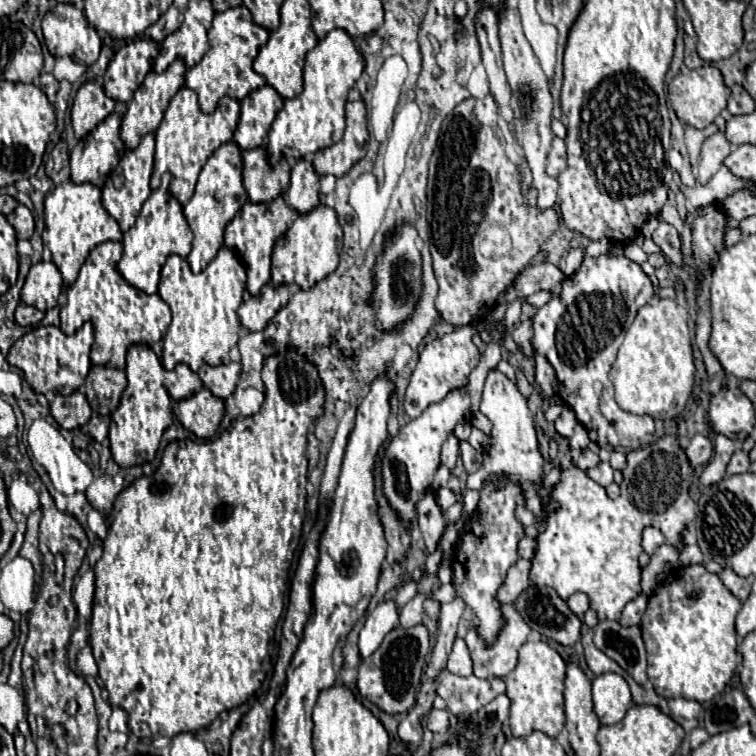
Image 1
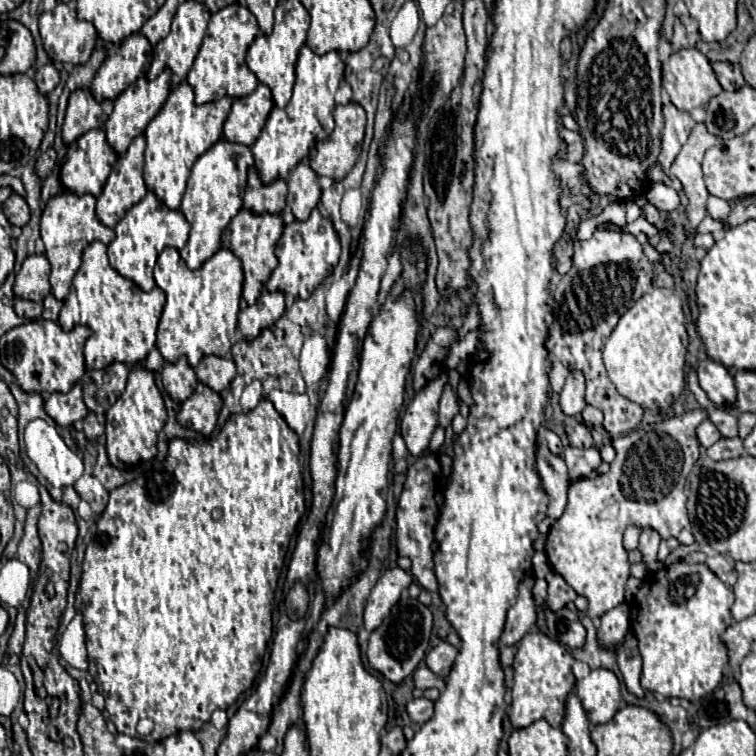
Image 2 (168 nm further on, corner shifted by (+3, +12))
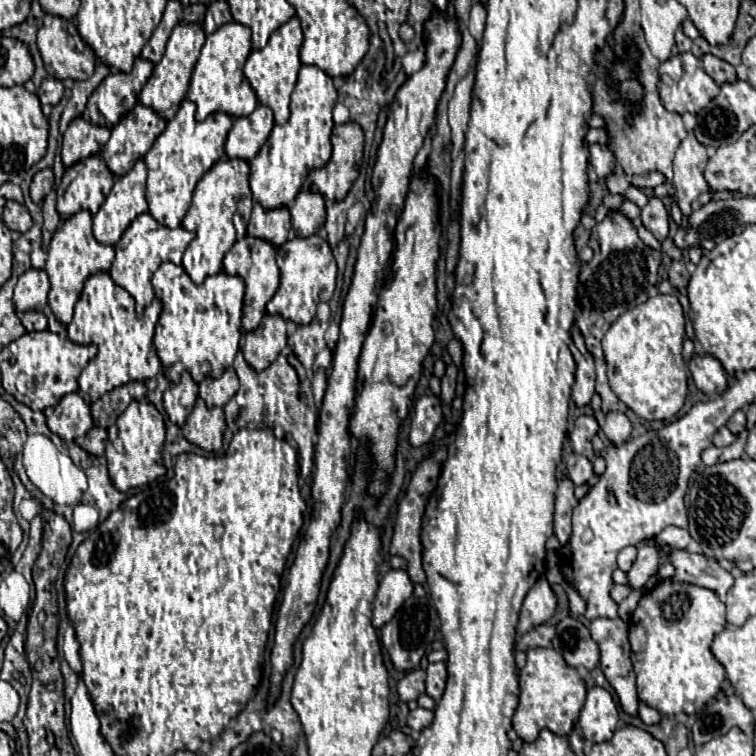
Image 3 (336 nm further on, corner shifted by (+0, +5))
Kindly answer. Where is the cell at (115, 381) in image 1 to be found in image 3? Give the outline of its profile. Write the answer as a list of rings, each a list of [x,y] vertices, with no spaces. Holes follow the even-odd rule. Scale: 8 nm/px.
[[[131,381],[123,387],[109,391],[107,395],[91,403],[91,415],[95,425],[103,429],[111,427],[111,423],[115,423],[115,419],[129,407],[131,401],[145,401],[145,397],[147,397],[147,387],[139,381]]]

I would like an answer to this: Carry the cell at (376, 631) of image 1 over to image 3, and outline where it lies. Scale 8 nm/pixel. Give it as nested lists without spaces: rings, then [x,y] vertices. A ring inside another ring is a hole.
[[[391,569],[383,575],[379,591],[373,603],[373,627],[381,629],[401,607],[401,603],[413,595],[413,583],[405,569]]]

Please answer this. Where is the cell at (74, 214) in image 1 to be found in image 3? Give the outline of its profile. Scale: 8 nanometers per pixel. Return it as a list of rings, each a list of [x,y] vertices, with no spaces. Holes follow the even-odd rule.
[[[79,211],[75,213],[71,219],[61,221],[59,229],[55,231],[51,245],[49,245],[49,253],[47,253],[47,275],[49,275],[49,283],[51,283],[51,291],[49,291],[49,307],[53,311],[53,315],[57,317],[57,321],[61,325],[69,325],[73,319],[73,307],[83,291],[85,281],[95,275],[95,273],[105,273],[109,271],[115,251],[109,245],[101,245],[91,231],[91,213],[89,211]]]

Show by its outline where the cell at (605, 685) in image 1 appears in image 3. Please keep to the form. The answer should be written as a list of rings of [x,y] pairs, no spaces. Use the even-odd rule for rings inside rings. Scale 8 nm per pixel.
[[[593,687],[587,693],[587,701],[581,709],[579,727],[583,737],[591,743],[609,741],[617,729],[619,711],[609,691],[601,687]]]

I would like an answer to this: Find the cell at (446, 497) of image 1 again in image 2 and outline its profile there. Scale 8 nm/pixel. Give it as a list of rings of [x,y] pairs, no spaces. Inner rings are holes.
[[[536,440],[536,472],[542,480],[544,492],[548,494],[548,516],[556,520],[566,508],[566,490],[570,478],[564,460],[554,456],[542,440]]]

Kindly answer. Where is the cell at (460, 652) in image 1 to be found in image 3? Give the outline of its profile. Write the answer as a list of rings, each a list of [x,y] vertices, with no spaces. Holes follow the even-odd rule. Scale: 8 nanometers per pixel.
[[[431,663],[427,667],[427,679],[425,679],[427,691],[425,693],[429,697],[433,697],[435,701],[439,701],[443,691],[445,691],[445,681],[447,681],[447,667],[445,667],[445,663]]]

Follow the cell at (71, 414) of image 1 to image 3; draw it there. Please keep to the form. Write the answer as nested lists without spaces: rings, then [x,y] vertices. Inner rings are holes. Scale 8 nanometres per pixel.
[[[79,393],[65,395],[53,409],[53,415],[47,419],[47,425],[63,441],[73,441],[93,427],[89,405]]]

